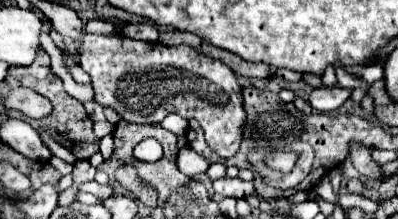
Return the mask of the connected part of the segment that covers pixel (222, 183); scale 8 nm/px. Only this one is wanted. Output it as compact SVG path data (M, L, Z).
M220 177L216 181L212 181L212 187L218 195L226 195L226 197L246 197L254 193L254 183L252 181L242 181L242 179L230 179L230 177Z

